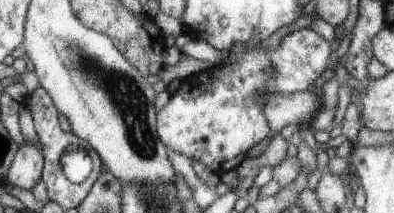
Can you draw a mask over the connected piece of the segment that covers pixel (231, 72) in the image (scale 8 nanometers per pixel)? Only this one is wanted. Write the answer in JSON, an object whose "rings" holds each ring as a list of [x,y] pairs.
{"rings":[[[309,28],[298,29],[290,35],[286,35],[280,41],[278,49],[264,51],[269,41],[254,48],[246,48],[236,65],[216,65],[208,71],[199,72],[182,80],[177,91],[171,94],[170,99],[161,112],[158,112],[158,133],[167,147],[167,151],[188,156],[193,162],[198,161],[204,167],[212,169],[214,175],[233,174],[235,169],[248,157],[251,147],[268,137],[270,127],[262,112],[262,105],[256,101],[256,94],[260,91],[272,92],[304,92],[311,89],[313,81],[320,77],[328,67],[332,45],[322,39],[320,35]]]}

